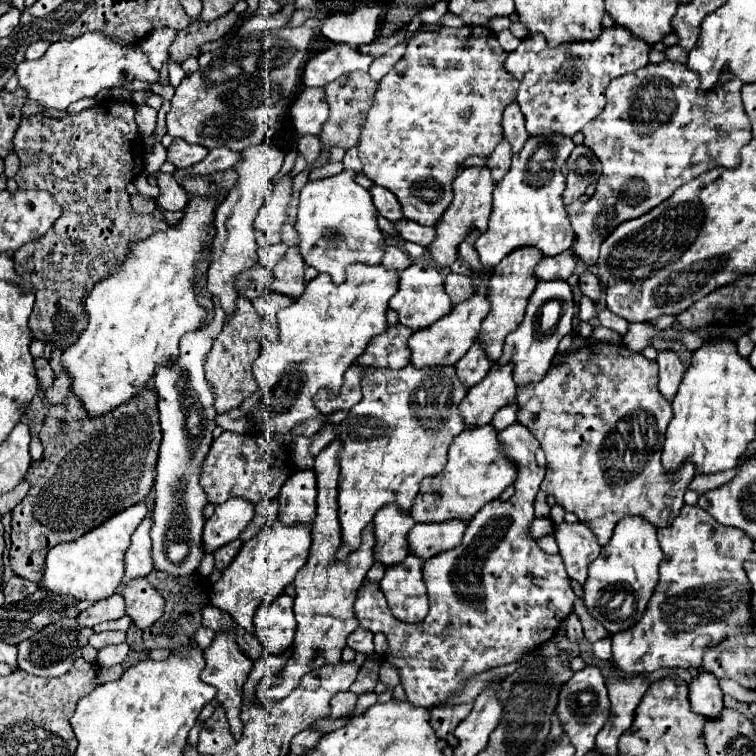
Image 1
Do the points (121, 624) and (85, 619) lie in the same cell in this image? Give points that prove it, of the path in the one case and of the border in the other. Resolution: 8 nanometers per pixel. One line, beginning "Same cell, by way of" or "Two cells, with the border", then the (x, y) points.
Two cells, with the border (92, 629), (94, 628), (94, 626), (97, 626), (98, 624), (107, 621), (117, 620), (118, 618), (121, 618), (122, 616), (126, 615)

